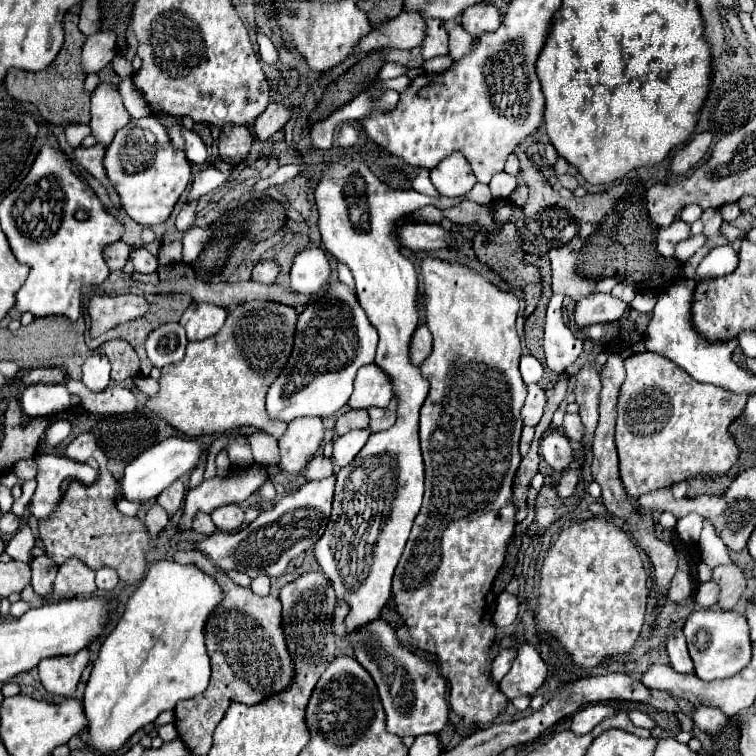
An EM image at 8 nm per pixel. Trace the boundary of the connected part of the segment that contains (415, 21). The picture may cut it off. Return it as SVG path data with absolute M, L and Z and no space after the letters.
M403 10L397 18L385 22L381 28L367 34L359 48L355 48L355 54L381 50L381 48L399 48L399 50L411 50L421 46L425 36L425 22L417 12Z

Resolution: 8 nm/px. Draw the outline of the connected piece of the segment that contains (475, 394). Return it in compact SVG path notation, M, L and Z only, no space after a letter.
M427 258L421 264L421 272L425 278L425 310L427 310L427 326L433 334L433 352L431 356L423 362L421 372L429 380L431 390L429 396L421 408L421 450L423 450L423 462L425 462L425 498L423 506L413 522L411 536L407 540L407 546L403 550L403 556L397 564L395 576L393 576L393 600L397 606L399 616L403 618L409 638L411 638L411 648L421 650L421 652L431 652L435 654L435 662L445 676L449 688L451 688L451 710L459 714L465 722L467 728L479 728L481 724L491 724L501 710L507 708L509 700L503 696L497 688L497 684L491 680L491 646L495 640L495 626L493 626L493 610L495 610L495 594L491 592L493 580L499 572L499 568L505 562L507 554L507 544L513 538L515 532L515 512L517 508L513 506L511 492L513 492L513 478L515 472L521 464L521 454L519 454L519 436L523 428L521 420L521 408L525 400L525 382L521 380L519 374L519 358L521 358L521 342L515 330L515 320L517 320L517 310L519 310L519 300L511 292L503 292L491 282L487 282L483 276L479 276L475 270L451 262L441 262L435 258Z

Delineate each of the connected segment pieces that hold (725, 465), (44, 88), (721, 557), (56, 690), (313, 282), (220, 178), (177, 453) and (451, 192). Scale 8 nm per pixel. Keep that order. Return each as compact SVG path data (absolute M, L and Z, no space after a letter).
M639 352L625 358L625 372L627 378L619 394L615 442L619 452L621 482L629 496L639 498L643 494L659 488L669 488L693 476L725 476L735 466L741 450L735 444L729 426L745 408L747 396L735 396L735 392L727 392L725 388L719 388L715 384L697 382L695 378L687 376L683 368L677 368L671 360L655 352Z
M69 12L65 16L65 44L55 58L55 62L41 72L27 72L13 68L5 78L5 88L11 98L19 102L31 102L43 114L43 118L55 126L69 126L69 124L89 124L89 92L85 92L83 82L87 72L83 72L81 64L81 50L85 44L85 36L77 28L79 16Z
M705 520L703 526L703 534L699 540L699 548L701 548L701 558L709 568L715 568L719 564L731 564L731 556L727 546L723 544L723 540L715 534L715 528Z
M89 648L83 652L77 652L75 656L61 656L61 658L51 658L51 660L41 660L39 662L39 678L41 684L51 692L51 694L61 694L61 696L71 696L81 672L85 670L89 662Z
M305 248L295 254L289 288L299 294L319 294L331 280L331 266L321 248Z
M211 166L205 168L205 170L199 170L199 172L195 174L195 178L193 178L193 186L191 186L189 200L193 200L193 198L197 198L197 196L203 196L203 194L215 190L217 186L221 186L221 184L229 178L231 172L233 172L233 170L229 170L227 174L223 174L223 172L215 170L215 168L211 168Z
M167 438L161 444L155 444L153 448L145 450L141 456L137 456L133 462L125 466L125 478L121 480L121 496L129 502L149 502L155 500L171 482L181 478L185 472L191 472L199 460L203 458L203 448L199 448L199 442L191 438Z
M453 152L439 164L439 168L431 170L431 182L439 194L461 198L461 196L467 196L467 192L475 186L477 180L465 156L461 152Z

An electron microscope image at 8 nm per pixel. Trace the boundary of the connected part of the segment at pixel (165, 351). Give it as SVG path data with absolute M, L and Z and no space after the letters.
M167 322L149 332L145 348L153 366L163 368L165 364L183 360L187 342L189 340L185 336L185 328L179 322Z

